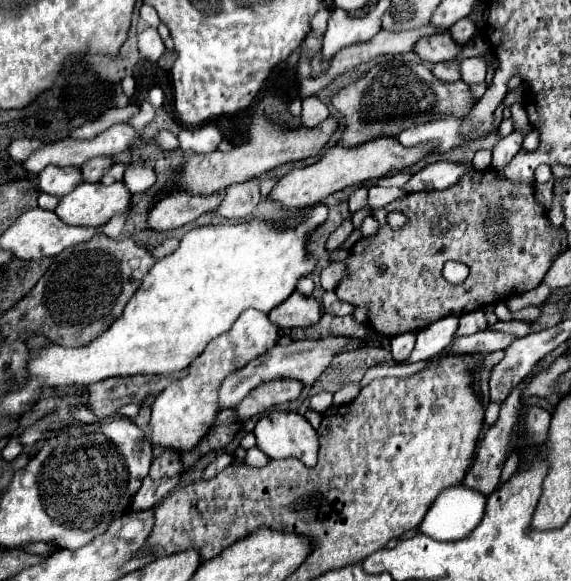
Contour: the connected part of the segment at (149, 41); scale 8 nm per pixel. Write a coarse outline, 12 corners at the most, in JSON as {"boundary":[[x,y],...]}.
{"boundary":[[157,29],[139,33],[139,53],[157,61],[165,53]]}

